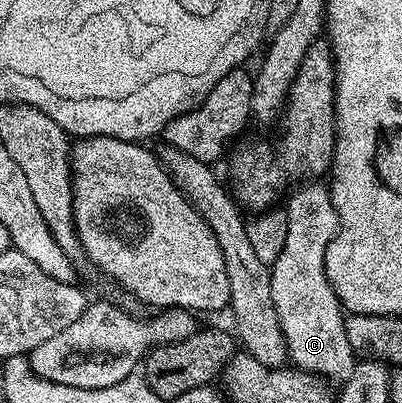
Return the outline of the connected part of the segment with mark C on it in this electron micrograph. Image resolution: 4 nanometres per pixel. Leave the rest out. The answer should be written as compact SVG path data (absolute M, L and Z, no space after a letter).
M306 181L294 192L289 192L290 200L284 204L288 217L288 237L284 240L284 253L276 257L270 267L270 284L272 285L272 305L276 309L276 317L280 321L280 329L284 333L286 354L289 362L297 370L308 371L311 375L320 375L327 381L344 381L352 377L352 369L356 362L355 353L348 343L344 308L324 269L324 257L328 245L334 240L338 231L338 214L332 205L330 188L322 181Z

